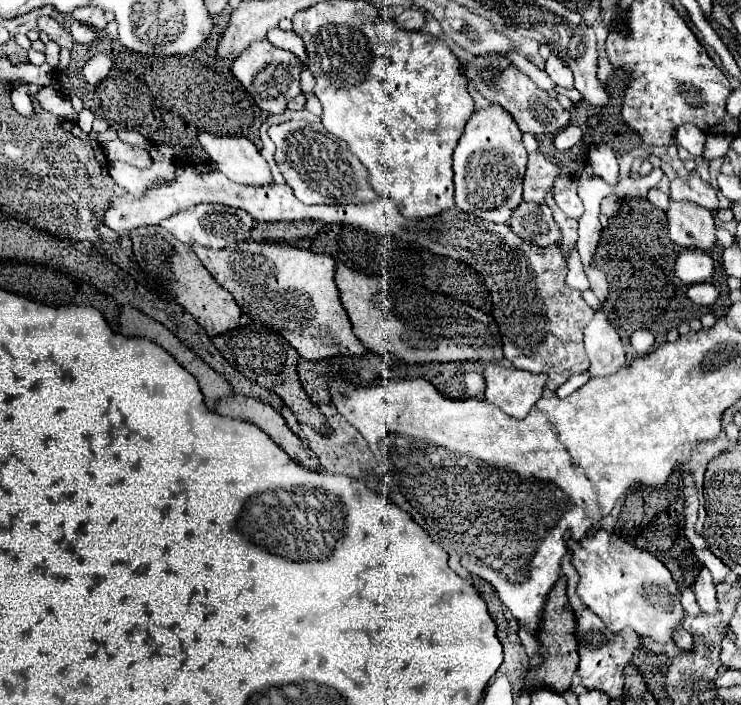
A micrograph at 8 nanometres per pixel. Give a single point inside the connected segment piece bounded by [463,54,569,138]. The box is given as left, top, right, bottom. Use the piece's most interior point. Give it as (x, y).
(534, 111)

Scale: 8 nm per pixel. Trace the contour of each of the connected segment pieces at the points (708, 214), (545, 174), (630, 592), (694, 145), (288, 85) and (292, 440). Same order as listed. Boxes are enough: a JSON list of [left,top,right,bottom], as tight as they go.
[[667,200,717,250],[523,152,557,204],[567,530,685,642],[675,124,705,156],[231,40,301,114],[215,394,319,470]]

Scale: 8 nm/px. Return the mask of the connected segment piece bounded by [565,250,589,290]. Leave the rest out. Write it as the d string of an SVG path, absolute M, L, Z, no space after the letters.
M577 250L571 252L567 266L569 266L569 274L567 274L567 280L565 280L565 282L567 282L571 288L577 288L577 290L589 288L589 282L587 282L587 276L585 276L585 272L583 272L583 266L581 266L581 262L579 262Z

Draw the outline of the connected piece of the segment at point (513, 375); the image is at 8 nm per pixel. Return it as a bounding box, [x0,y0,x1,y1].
[483,364,545,418]

